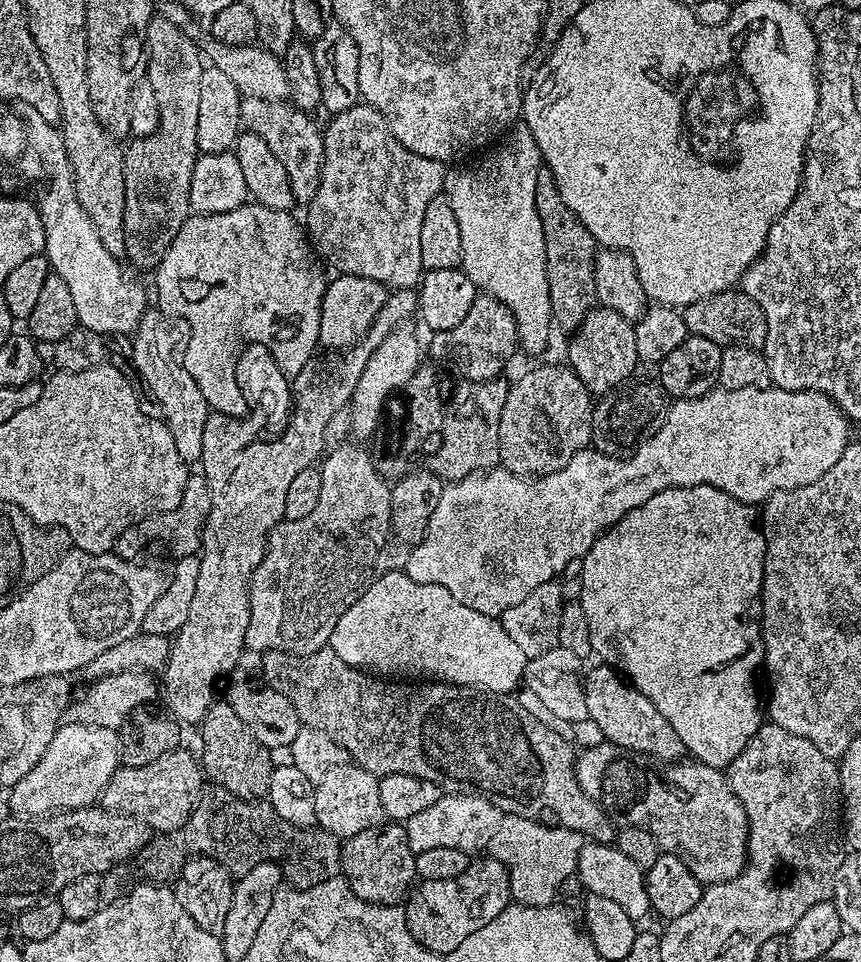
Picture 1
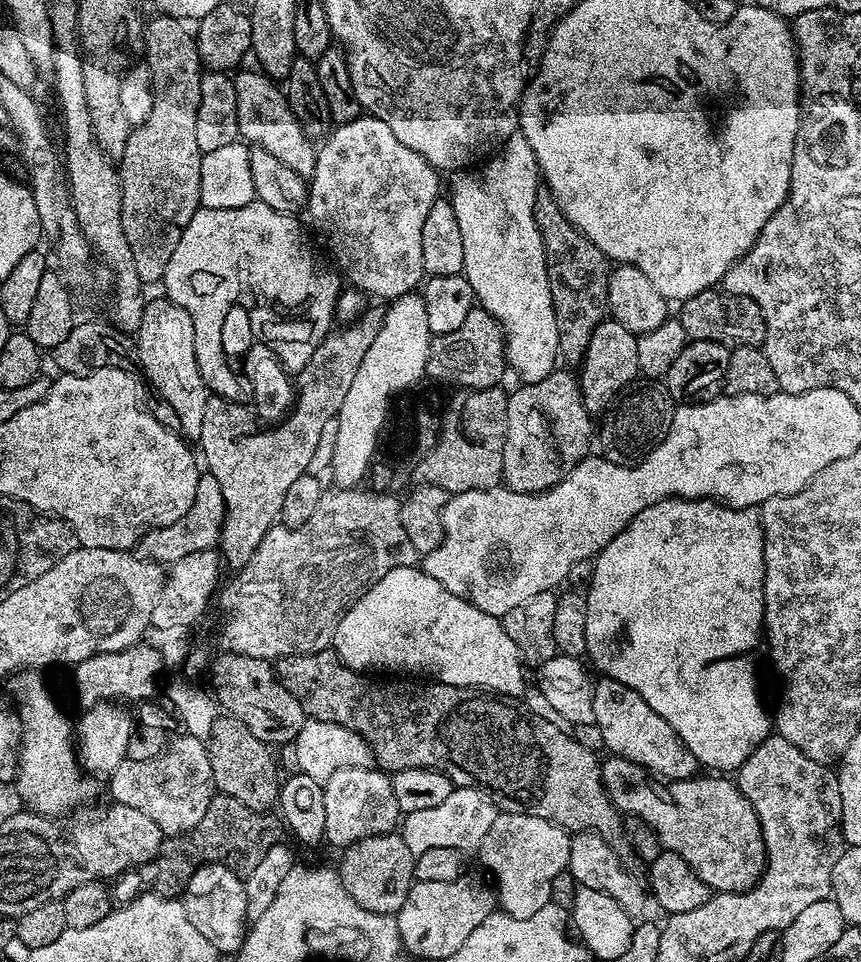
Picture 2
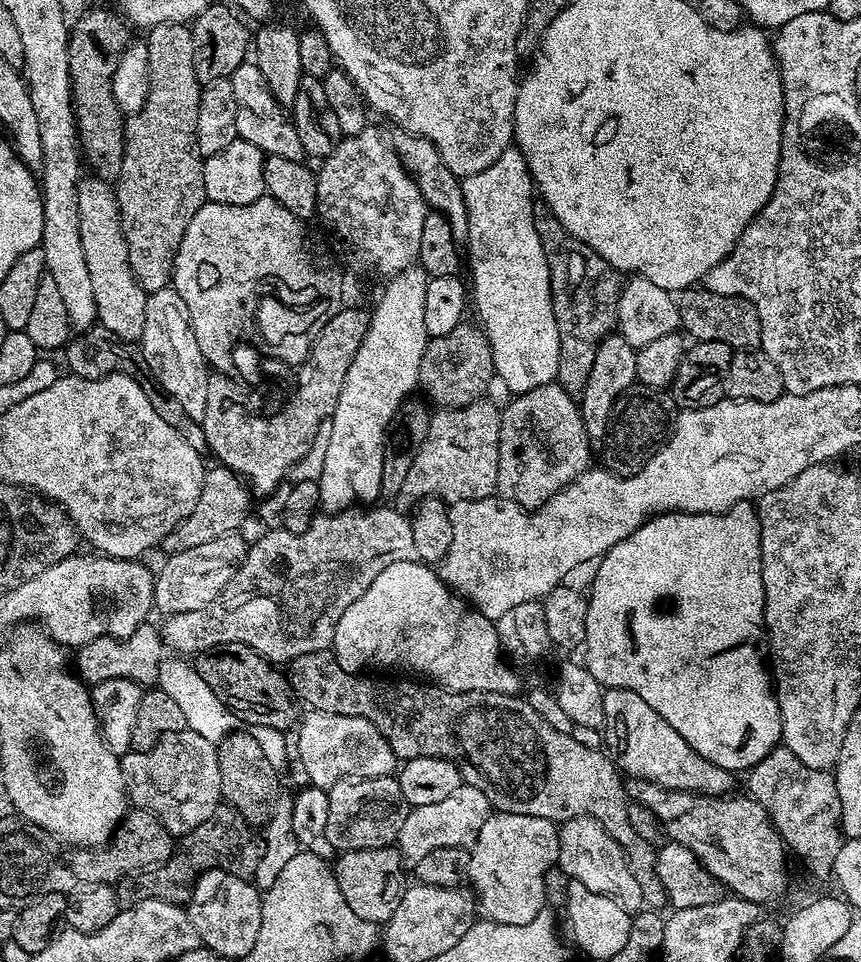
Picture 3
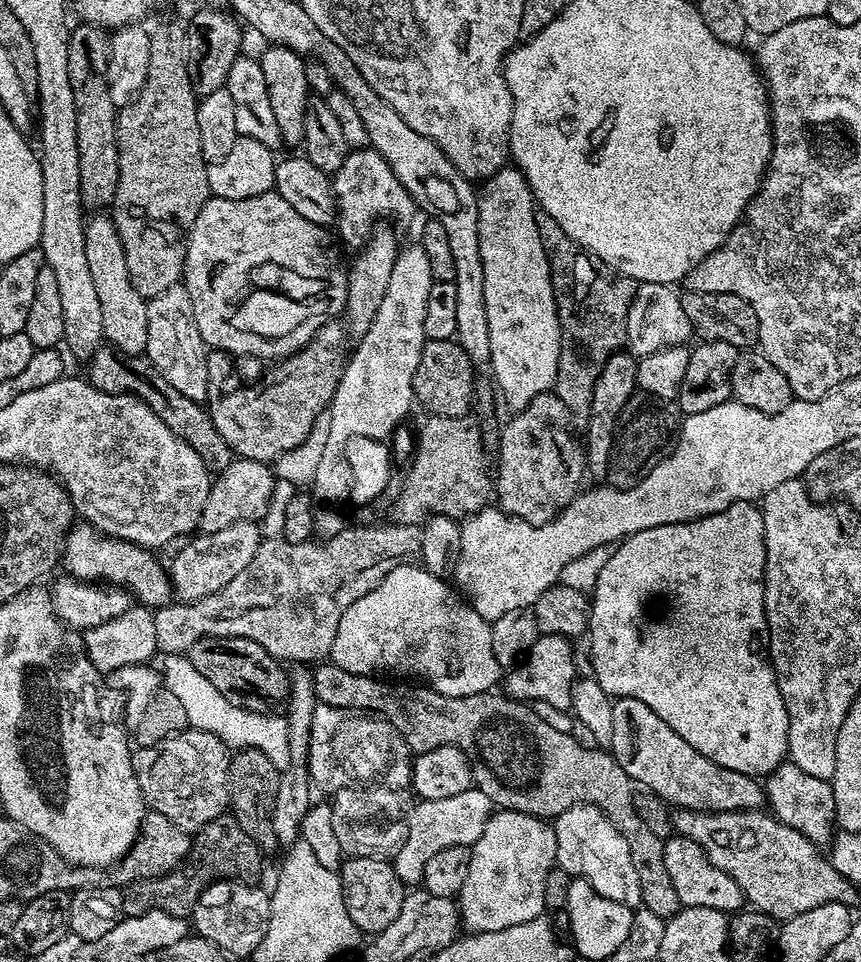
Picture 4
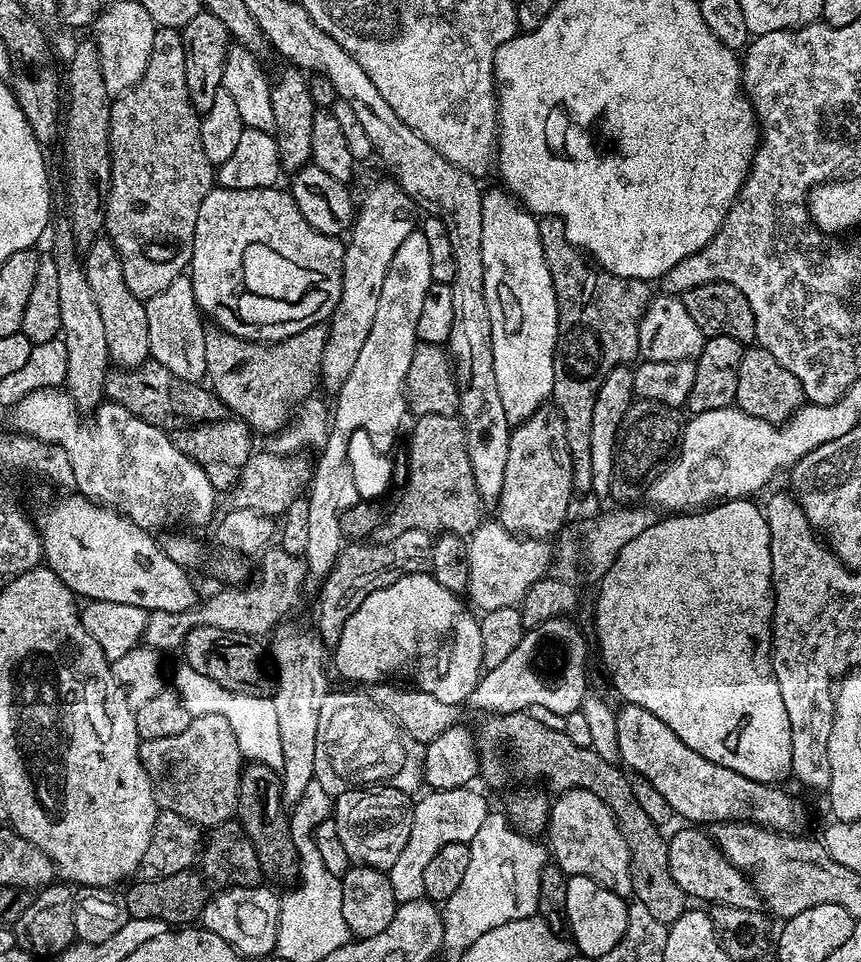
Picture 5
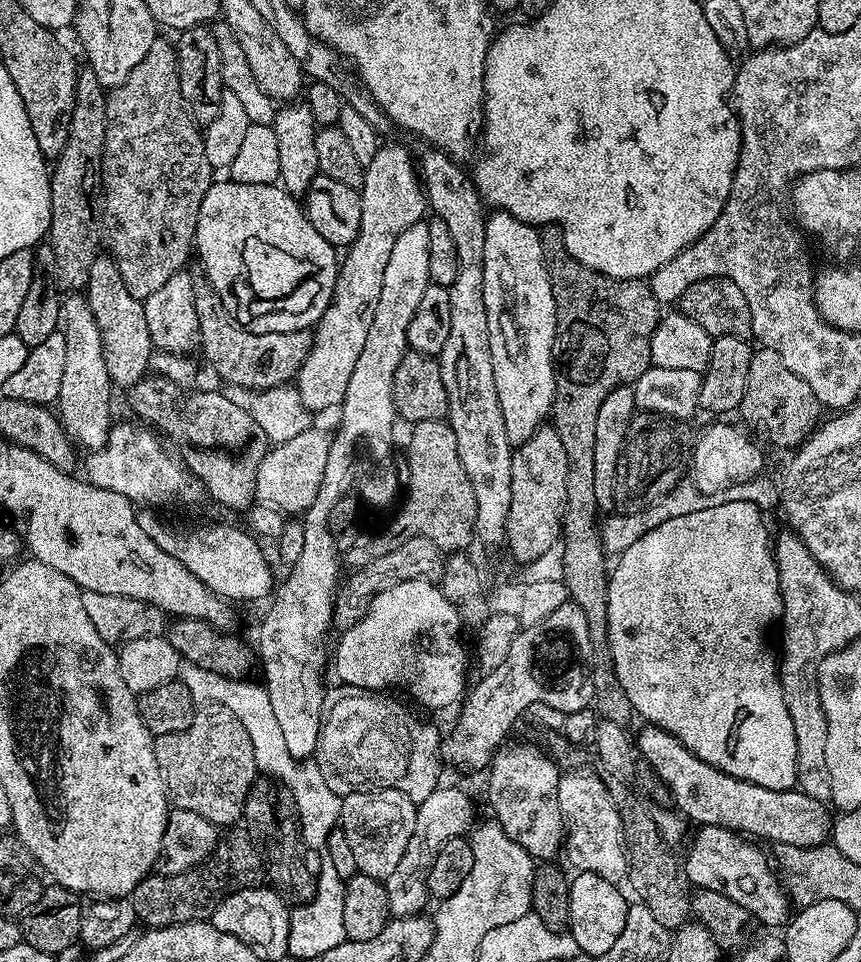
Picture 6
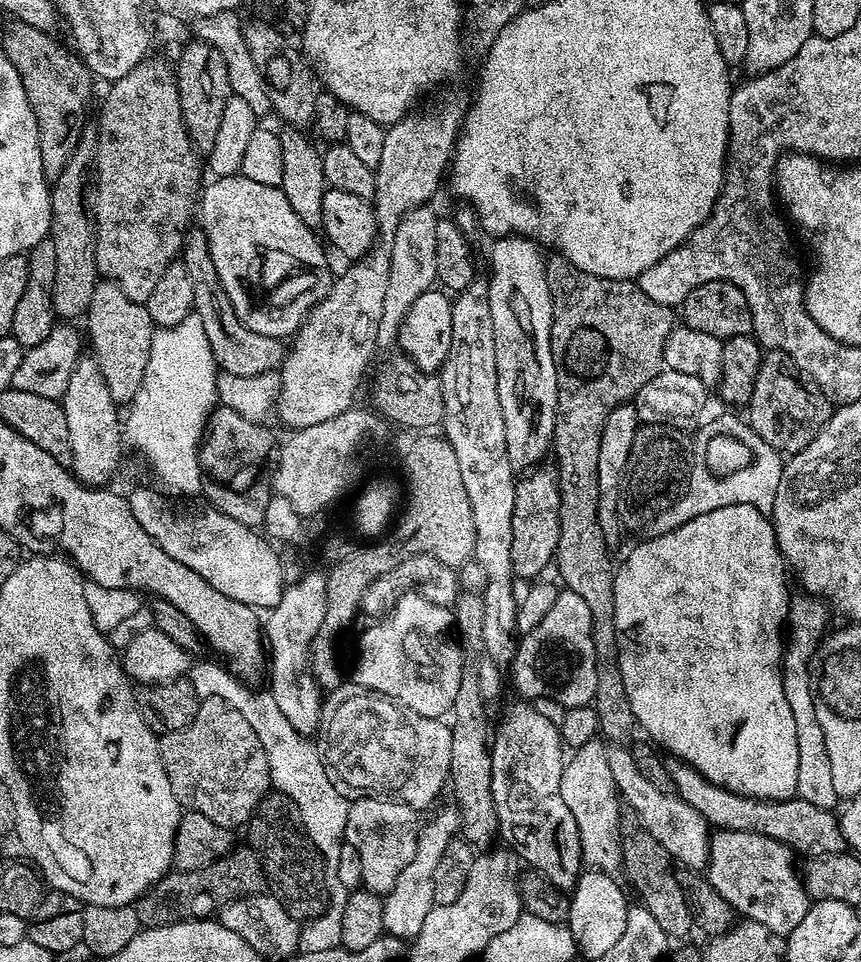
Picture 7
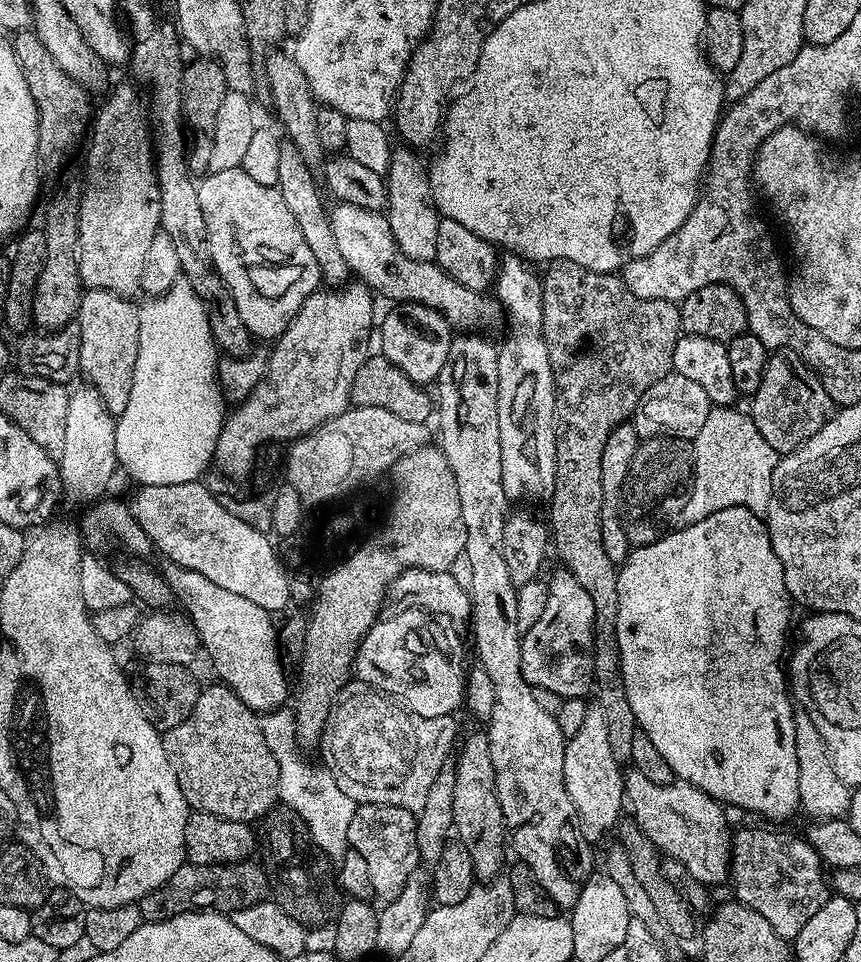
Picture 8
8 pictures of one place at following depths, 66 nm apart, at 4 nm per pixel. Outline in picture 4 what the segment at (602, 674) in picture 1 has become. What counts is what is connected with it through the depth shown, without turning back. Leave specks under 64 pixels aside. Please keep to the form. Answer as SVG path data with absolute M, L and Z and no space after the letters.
M621 696L613 699L610 751L640 788L649 788L673 809L689 808L695 812L751 812L765 807L763 783L757 777L726 770L718 762L710 762L706 754L698 754L686 738L678 738L646 702Z

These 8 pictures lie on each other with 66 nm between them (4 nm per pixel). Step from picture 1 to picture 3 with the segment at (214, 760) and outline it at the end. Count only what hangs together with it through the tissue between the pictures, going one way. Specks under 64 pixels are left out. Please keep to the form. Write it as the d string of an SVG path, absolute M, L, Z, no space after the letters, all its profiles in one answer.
M235 730L228 733L228 736L218 744L218 774L220 775L220 794L225 805L233 808L235 815L249 826L263 826L267 824L272 816L274 802L280 797L282 785L276 775L278 769L270 764L270 761L262 752L261 746L255 740L253 733L248 730Z

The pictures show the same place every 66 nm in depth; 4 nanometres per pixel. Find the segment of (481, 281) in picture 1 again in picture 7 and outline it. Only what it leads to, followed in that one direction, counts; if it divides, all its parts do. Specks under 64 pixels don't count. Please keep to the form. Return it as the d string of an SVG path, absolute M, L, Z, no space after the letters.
M513 234L499 237L492 244L488 305L494 324L498 402L502 402L502 422L506 422L506 450L517 465L532 466L543 461L540 459L547 452L549 455L556 425L558 394L552 350L553 304L544 256L535 241Z

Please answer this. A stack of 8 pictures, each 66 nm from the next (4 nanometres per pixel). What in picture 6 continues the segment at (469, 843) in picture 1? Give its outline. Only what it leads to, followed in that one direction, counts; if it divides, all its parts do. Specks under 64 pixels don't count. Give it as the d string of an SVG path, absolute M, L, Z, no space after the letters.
M436 787L430 798L416 805L414 834L410 834L406 854L402 854L398 867L384 881L388 911L393 917L419 916L425 911L424 907L430 904L428 875L430 866L434 866L434 858L438 858L438 850L442 850L442 846L450 842L450 838L464 836L473 827L471 798L460 788L444 787Z

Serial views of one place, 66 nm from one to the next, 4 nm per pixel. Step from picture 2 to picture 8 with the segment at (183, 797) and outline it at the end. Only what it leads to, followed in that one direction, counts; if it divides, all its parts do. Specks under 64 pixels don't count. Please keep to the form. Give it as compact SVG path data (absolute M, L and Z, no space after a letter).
M216 682L213 688L205 687L198 702L194 702L194 710L190 710L190 718L186 718L182 726L174 726L163 733L163 738L166 758L192 812L214 814L224 820L256 822L277 807L280 800L278 762L266 744L257 713L247 708L223 683Z

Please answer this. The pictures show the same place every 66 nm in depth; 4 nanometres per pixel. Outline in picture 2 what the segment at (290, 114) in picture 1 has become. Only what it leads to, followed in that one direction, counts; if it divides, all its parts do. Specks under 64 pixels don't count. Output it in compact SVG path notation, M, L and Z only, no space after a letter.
M240 70L234 76L234 90L238 98L238 130L249 145L258 146L274 158L282 158L282 163L290 166L294 174L311 178L316 165L317 145L312 145L313 137L305 129L305 125L295 116L288 104L288 99L281 85L259 70L244 72Z

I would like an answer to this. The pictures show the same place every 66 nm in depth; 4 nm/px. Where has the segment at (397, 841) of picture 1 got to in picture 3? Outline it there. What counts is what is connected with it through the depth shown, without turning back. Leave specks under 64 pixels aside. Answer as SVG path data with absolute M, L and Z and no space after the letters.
M392 846L341 852L334 860L336 881L342 890L342 898L346 898L346 906L350 906L358 918L377 926L387 924L394 910L398 910L398 902L406 887L404 867L405 861Z

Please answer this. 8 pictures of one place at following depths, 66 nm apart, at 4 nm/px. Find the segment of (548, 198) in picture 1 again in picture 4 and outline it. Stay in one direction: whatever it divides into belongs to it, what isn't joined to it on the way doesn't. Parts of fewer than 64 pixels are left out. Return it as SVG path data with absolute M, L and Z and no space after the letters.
M537 211L536 220L542 246L548 255L560 323L560 357L554 391L558 398L562 398L573 425L584 430L590 418L594 382L598 382L598 374L602 374L602 366L606 366L609 358L625 347L628 338L626 322L638 284L629 276L620 275L606 262L570 239L566 230L562 230L562 226L558 226L550 214Z

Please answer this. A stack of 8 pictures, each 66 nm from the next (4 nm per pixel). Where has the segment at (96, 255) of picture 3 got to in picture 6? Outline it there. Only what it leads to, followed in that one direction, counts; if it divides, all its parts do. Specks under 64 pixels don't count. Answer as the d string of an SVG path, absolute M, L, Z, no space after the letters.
M107 254L97 255L94 266L90 266L86 289L88 305L98 322L102 334L102 354L106 357L106 374L110 374L117 389L127 390L137 384L143 376L149 375L153 363L154 345L150 329L146 326L144 301L134 298L118 274L118 266Z

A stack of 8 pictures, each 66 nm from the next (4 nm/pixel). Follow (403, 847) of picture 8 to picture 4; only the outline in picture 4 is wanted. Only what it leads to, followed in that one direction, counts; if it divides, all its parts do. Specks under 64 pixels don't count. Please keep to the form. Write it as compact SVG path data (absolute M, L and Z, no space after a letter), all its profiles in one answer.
M340 786L331 797L332 825L338 846L342 846L345 857L395 858L406 842L408 814L410 811L409 793L398 788L383 786Z

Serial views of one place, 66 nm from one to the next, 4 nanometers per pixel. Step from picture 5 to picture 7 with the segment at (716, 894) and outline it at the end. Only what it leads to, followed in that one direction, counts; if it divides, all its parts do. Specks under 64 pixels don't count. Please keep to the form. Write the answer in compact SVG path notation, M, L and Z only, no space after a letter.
M716 830L711 833L708 841L708 866L706 877L708 882L722 894L736 914L745 920L753 920L766 930L770 930L779 936L788 937L806 918L806 910L810 903L808 891L804 889L801 869L796 868L797 857L791 848L774 838L768 838L766 834L757 832L730 832L727 830Z

